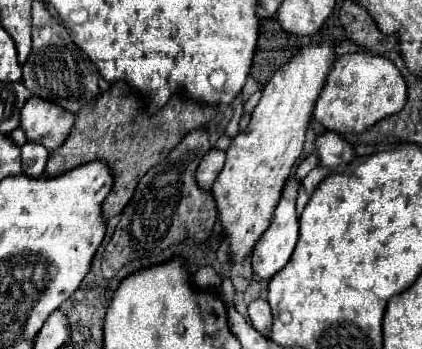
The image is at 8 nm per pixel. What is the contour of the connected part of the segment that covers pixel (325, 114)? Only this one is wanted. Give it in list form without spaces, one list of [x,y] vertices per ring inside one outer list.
[[[370,52],[344,54],[334,60],[326,84],[316,100],[314,118],[332,132],[364,132],[378,120],[398,114],[406,104],[406,82],[400,70],[384,56]]]

